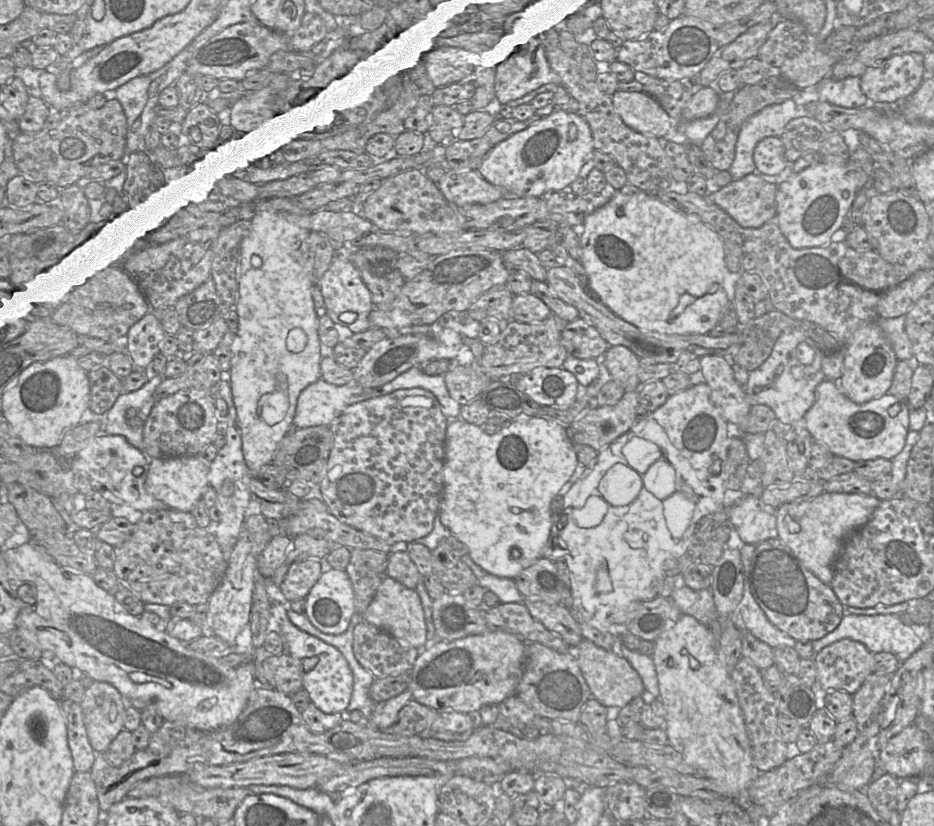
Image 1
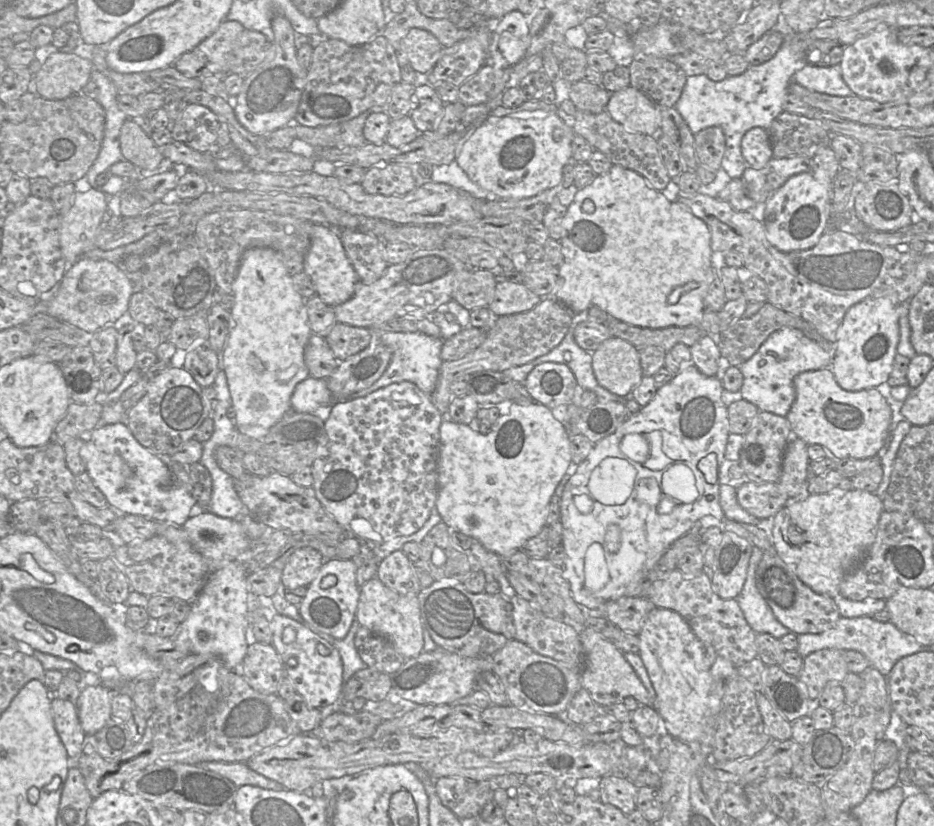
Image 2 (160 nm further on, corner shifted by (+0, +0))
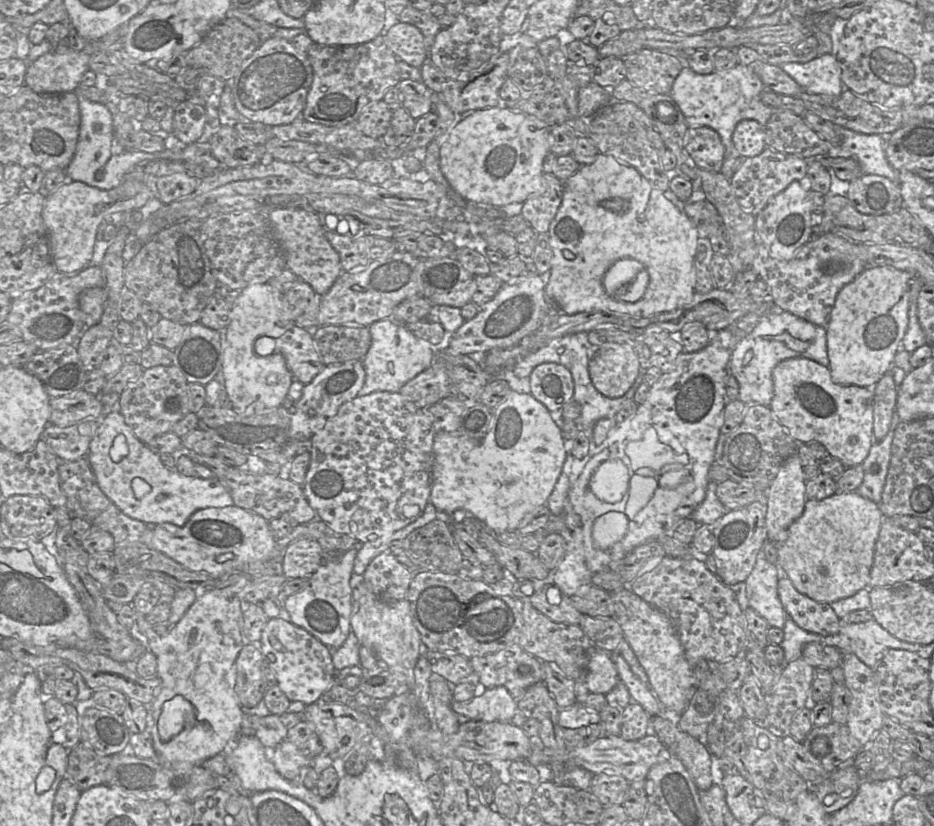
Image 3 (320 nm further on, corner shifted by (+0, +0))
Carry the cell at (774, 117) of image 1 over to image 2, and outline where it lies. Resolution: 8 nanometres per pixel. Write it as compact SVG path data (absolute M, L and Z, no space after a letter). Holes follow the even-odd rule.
M782 28L785 42L775 56L760 65L750 65L738 76L727 76L715 82L706 75L689 76L683 91L675 104L675 109L682 116L692 134L711 127L720 127L725 136L725 152L721 161L721 169L728 176L741 178L749 166L741 153L743 135L753 127L768 129L773 119L783 111L783 101L789 93L794 74L806 66L803 54L806 46L814 40L805 34L794 35Z

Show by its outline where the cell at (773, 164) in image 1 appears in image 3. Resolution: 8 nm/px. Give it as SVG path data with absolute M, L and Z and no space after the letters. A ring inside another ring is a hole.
M741 120L734 128L732 142L741 157L757 156L766 147L764 127L755 120Z

